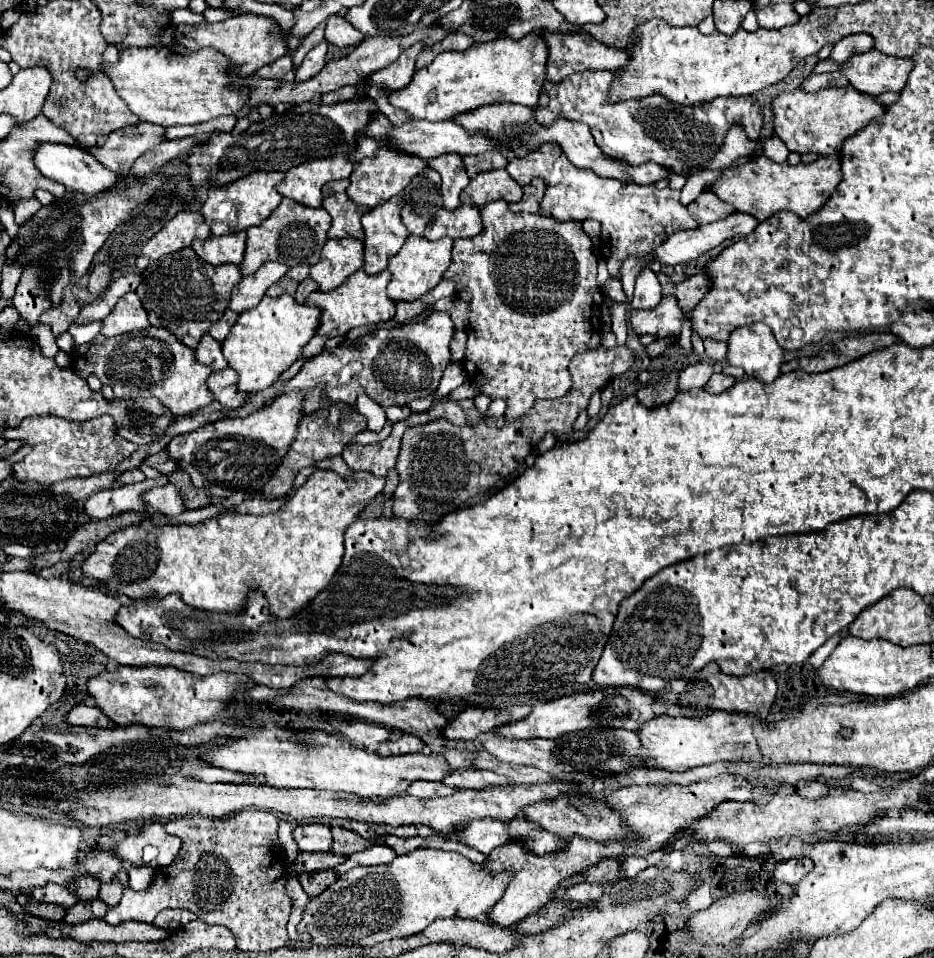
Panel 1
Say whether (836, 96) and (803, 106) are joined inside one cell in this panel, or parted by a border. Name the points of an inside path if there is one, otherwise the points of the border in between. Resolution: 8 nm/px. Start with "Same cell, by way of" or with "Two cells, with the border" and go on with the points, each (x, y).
Same cell, by way of (819, 102)

